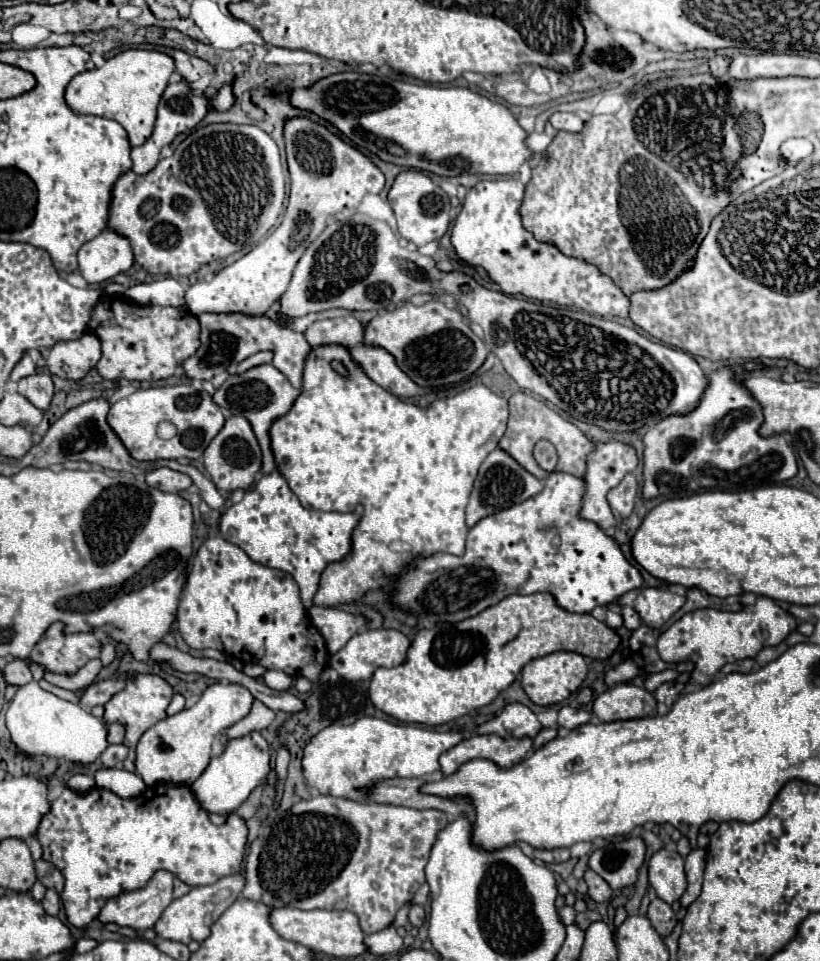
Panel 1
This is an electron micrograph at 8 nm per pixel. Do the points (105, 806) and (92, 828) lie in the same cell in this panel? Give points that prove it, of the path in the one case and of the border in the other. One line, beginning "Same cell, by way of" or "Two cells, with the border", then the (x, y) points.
Same cell, by way of (96, 814)

